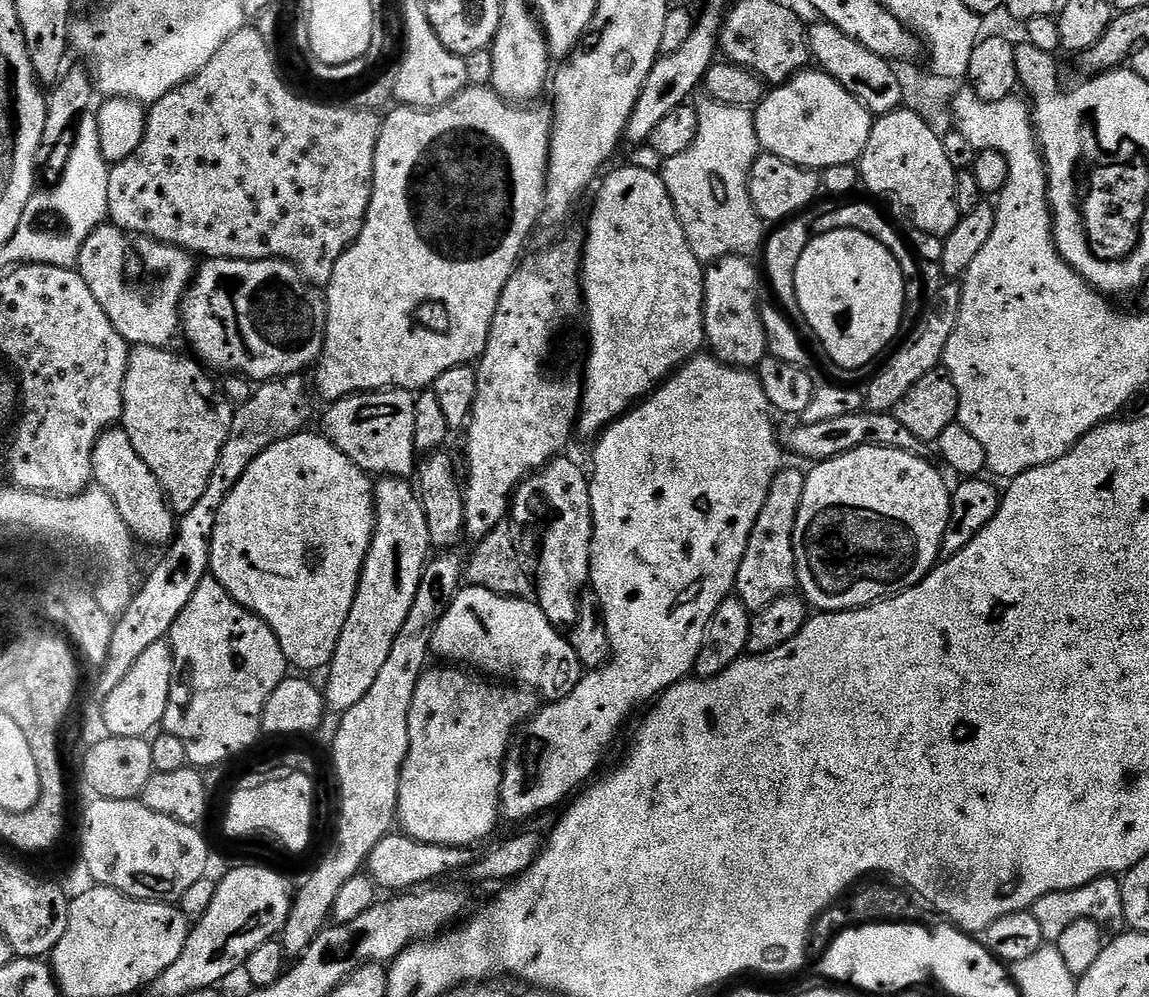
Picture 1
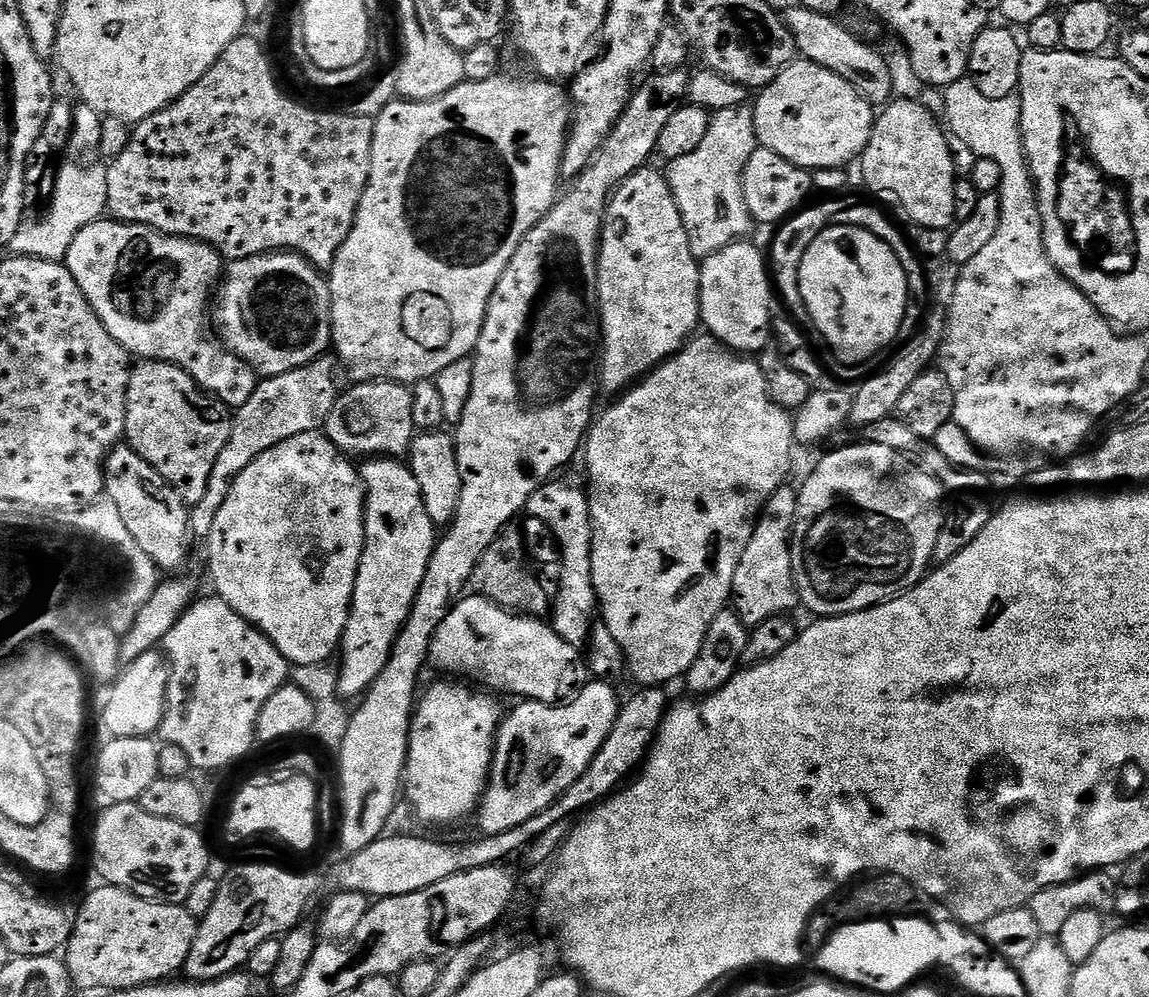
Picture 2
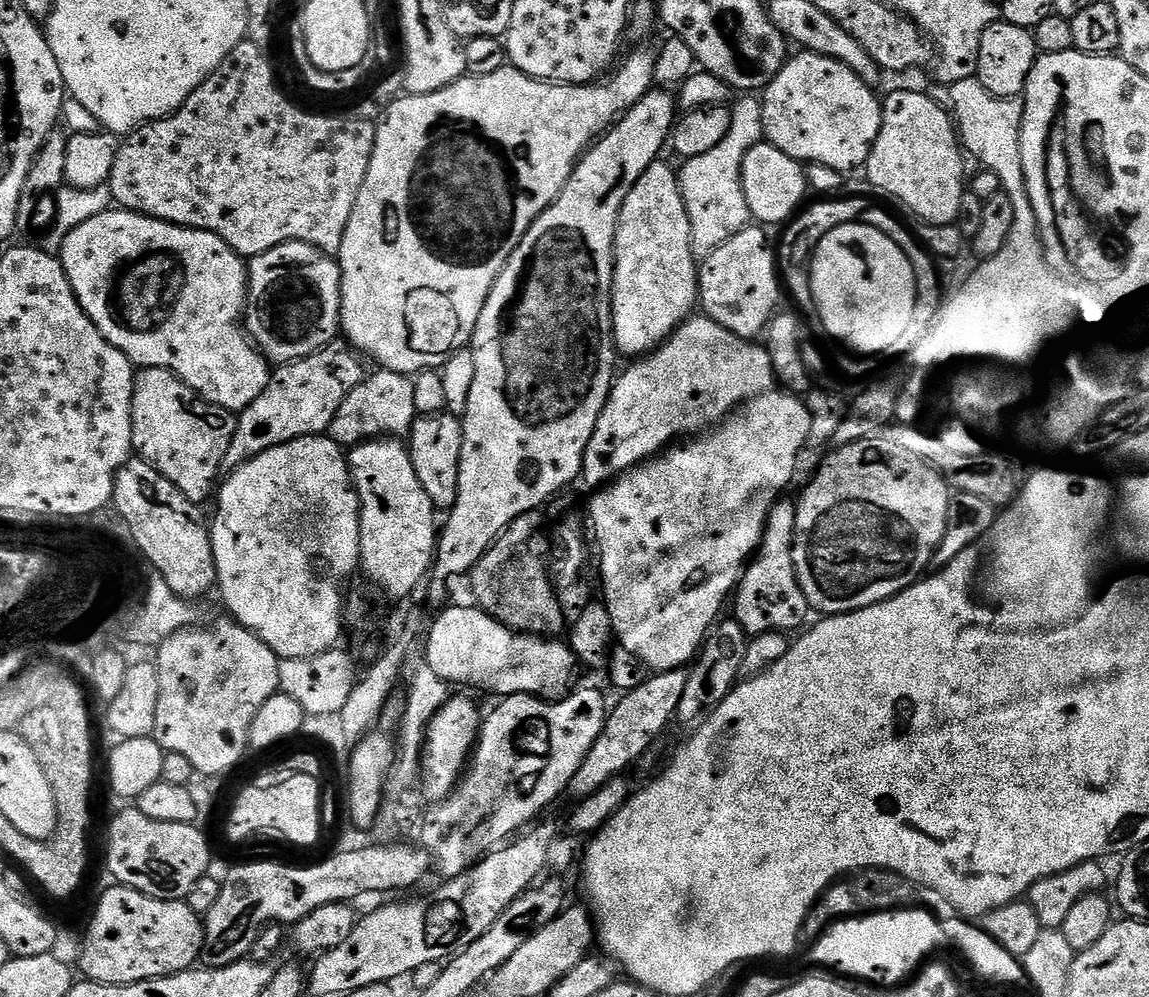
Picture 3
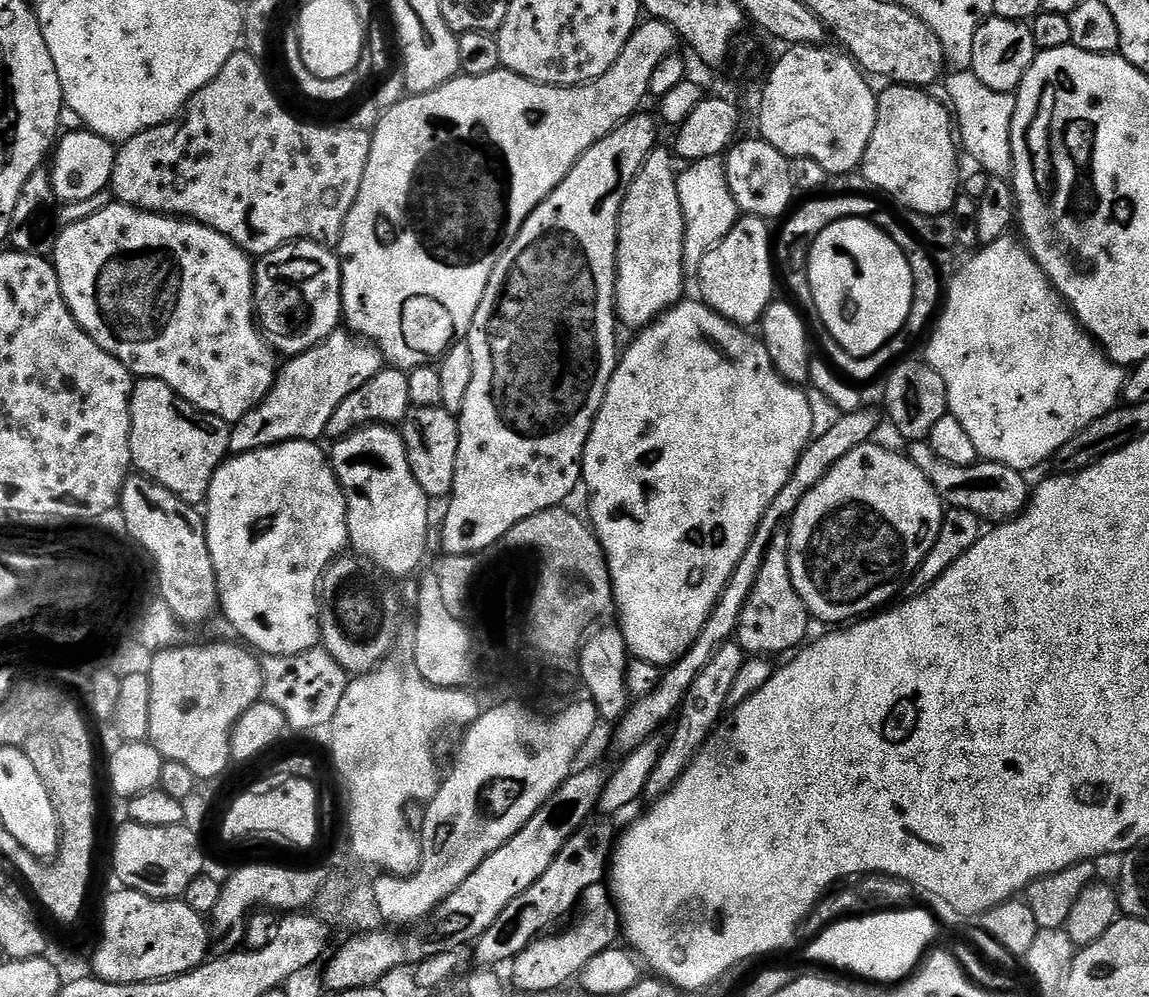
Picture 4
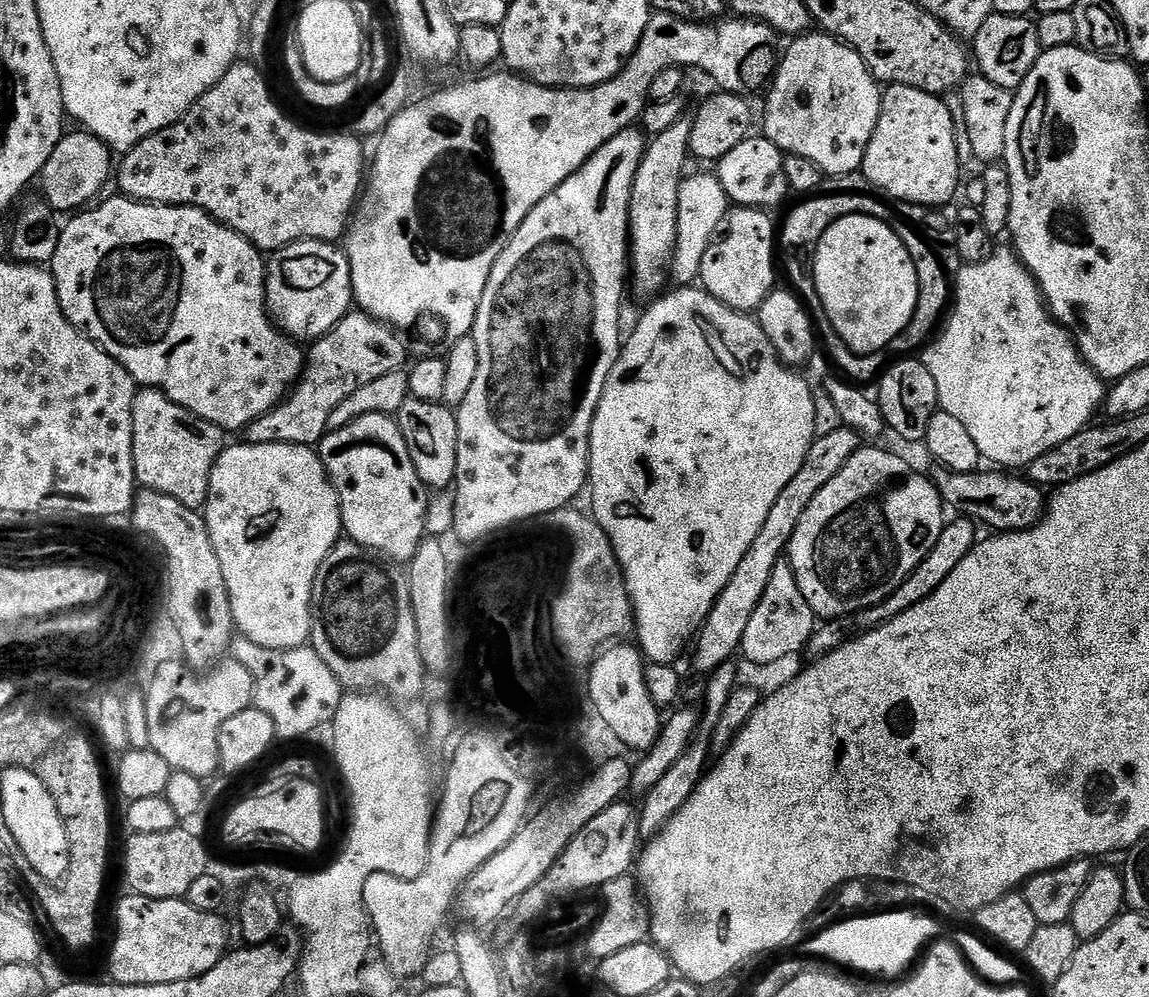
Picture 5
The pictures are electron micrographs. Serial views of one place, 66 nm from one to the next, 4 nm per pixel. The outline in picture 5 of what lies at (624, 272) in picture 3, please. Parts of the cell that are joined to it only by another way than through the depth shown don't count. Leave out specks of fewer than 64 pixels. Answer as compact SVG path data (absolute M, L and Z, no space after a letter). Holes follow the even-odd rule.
M676 123L647 141L644 157L632 183L626 225L626 232L630 237L630 272L631 275L632 272L636 275L644 292L659 293L665 287L666 269L676 251L676 215L681 181L679 170L681 161L685 161L689 155L688 124Z

